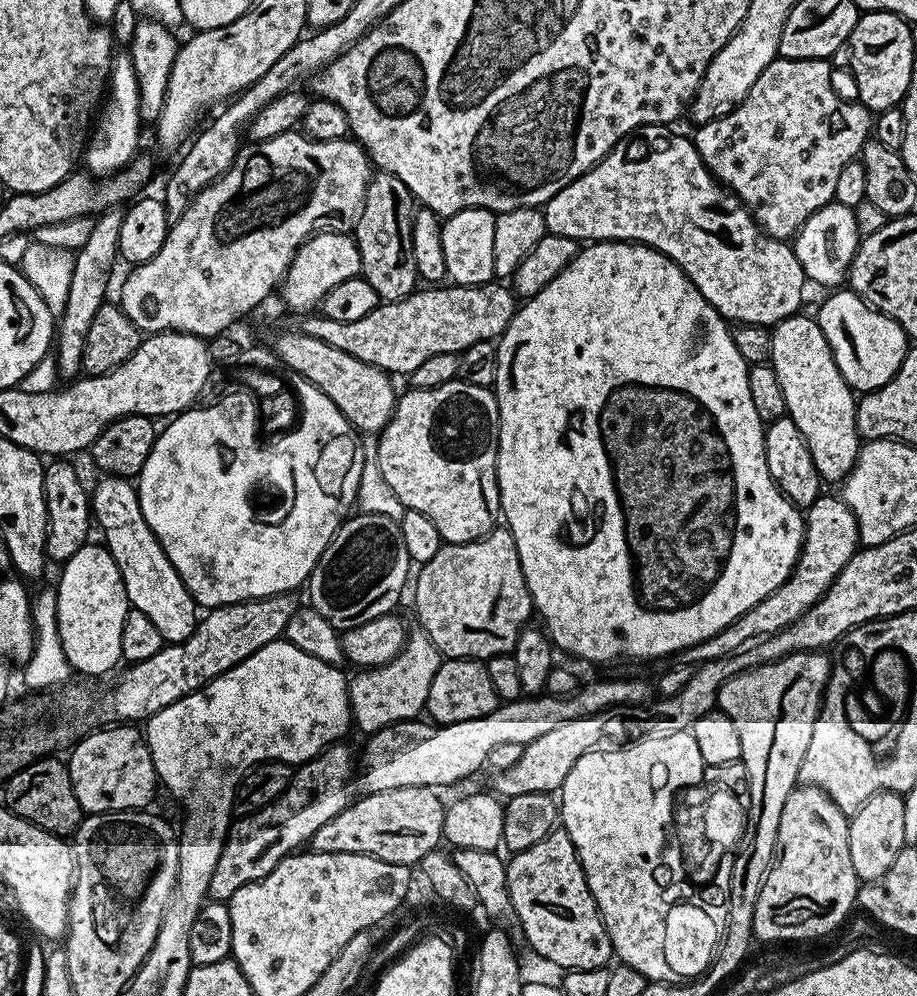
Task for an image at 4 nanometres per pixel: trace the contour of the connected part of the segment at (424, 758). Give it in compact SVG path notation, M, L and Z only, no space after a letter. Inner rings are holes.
M596 680L585 688L584 685L577 687L572 696L540 694L535 698L510 700L501 703L490 714L470 722L423 724L423 719L417 718L385 724L382 730L371 733L365 739L368 741L364 744L364 757L358 760L359 767L360 764L364 767L358 772L359 791L367 794L378 790L398 790L398 786L445 790L451 784L474 775L480 767L484 768L495 747L510 742L529 744L567 720L643 704L649 699L648 688L650 692L650 684L644 680Z

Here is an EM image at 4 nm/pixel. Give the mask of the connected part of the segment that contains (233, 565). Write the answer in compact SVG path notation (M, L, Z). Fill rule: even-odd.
M293 375L291 379L290 387L298 394L298 398L304 400L304 405L300 408L300 414L296 421L300 432L294 430L290 434L282 434L263 440L258 431L257 401L251 400L244 392L232 392L229 396L222 397L217 404L210 405L209 408L193 406L171 417L165 423L168 425L162 428L162 431L157 435L154 446L140 471L138 495L142 514L146 518L150 530L158 538L166 558L170 558L170 562L182 578L186 590L190 590L190 594L201 609L207 610L223 604L237 604L243 600L277 596L283 592L295 593L299 584L300 587L307 585L308 577L312 575L318 558L322 558L326 546L332 541L332 535L340 529L340 525L353 511L358 482L362 478L362 462L364 461L364 447L360 445L357 429L353 428L352 423L340 413L338 406L334 406L334 402L330 402L330 398L326 398L326 394L322 394L322 390L318 390L318 386L314 386L309 380L298 375ZM259 492L260 505L255 508L252 505L252 499Z

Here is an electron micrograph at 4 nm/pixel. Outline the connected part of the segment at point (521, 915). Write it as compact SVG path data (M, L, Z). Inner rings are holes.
M563 830L546 834L542 842L534 842L530 850L515 853L511 859L507 861L508 889L516 911L516 920L524 927L524 936L528 939L529 946L542 959L557 964L560 970L605 967L609 963L607 960L611 961L614 956L612 943L604 921L600 919L596 900L590 894L590 886L584 877L584 871L570 834Z

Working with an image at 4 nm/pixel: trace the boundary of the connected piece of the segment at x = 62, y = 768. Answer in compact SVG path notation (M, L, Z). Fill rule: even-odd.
M49 754L30 764L23 765L19 772L7 777L3 803L18 818L38 826L55 836L71 837L80 827L82 809L78 798L74 798L74 786L70 782L67 763L63 759L55 760Z

